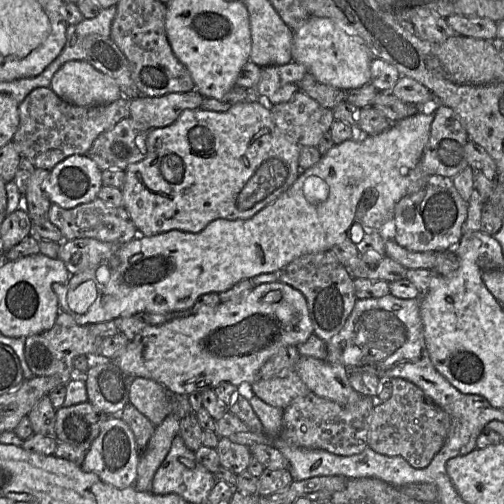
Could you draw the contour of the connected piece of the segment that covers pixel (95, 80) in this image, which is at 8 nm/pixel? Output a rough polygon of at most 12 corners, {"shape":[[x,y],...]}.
{"shape":[[69,61],[50,89],[77,106],[123,98],[117,82],[86,61]]}

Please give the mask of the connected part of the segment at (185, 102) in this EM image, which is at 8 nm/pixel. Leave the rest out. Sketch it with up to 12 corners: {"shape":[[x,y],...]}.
{"shape":[[196,89],[130,100],[130,117],[149,130],[201,108]]}

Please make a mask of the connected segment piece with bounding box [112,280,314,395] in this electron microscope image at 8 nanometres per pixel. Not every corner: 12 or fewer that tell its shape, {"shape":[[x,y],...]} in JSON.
{"shape":[[277,280],[161,325],[112,361],[173,395],[246,389],[312,334]]}

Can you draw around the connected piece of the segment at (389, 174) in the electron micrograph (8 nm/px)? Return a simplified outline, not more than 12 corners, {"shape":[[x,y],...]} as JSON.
{"shape":[[437,100],[249,219],[137,236],[53,284],[78,325],[192,307],[378,229]]}

